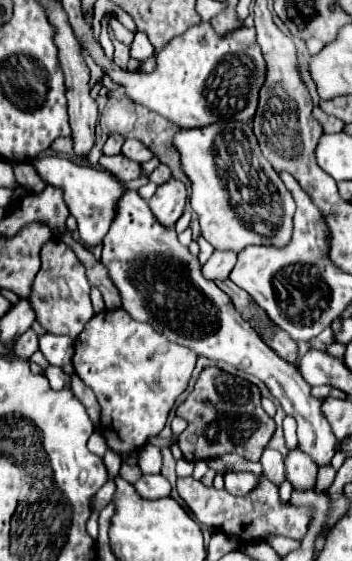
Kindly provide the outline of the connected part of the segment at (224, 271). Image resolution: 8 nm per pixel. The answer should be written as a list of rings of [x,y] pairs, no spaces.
[[[215,251],[211,255],[211,259],[203,265],[203,275],[207,275],[207,279],[211,281],[221,281],[221,279],[229,279],[229,273],[233,271],[237,261],[237,255],[231,251]]]

